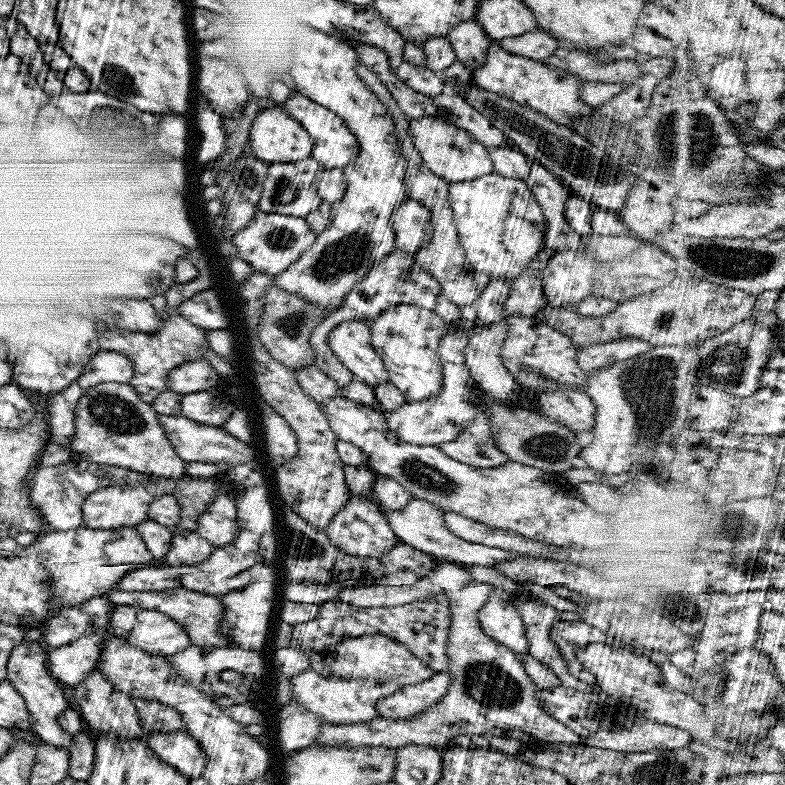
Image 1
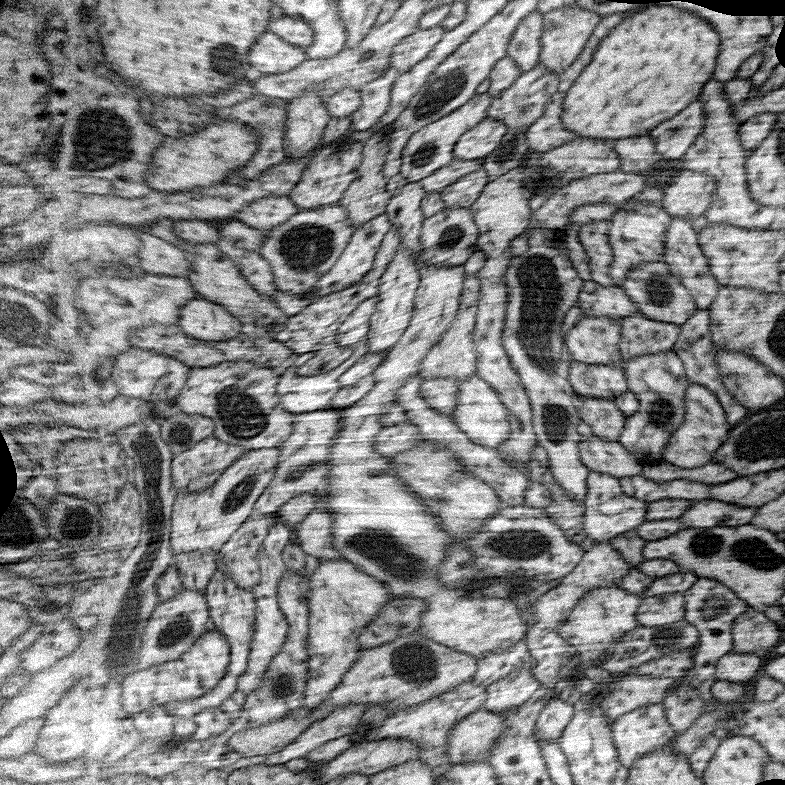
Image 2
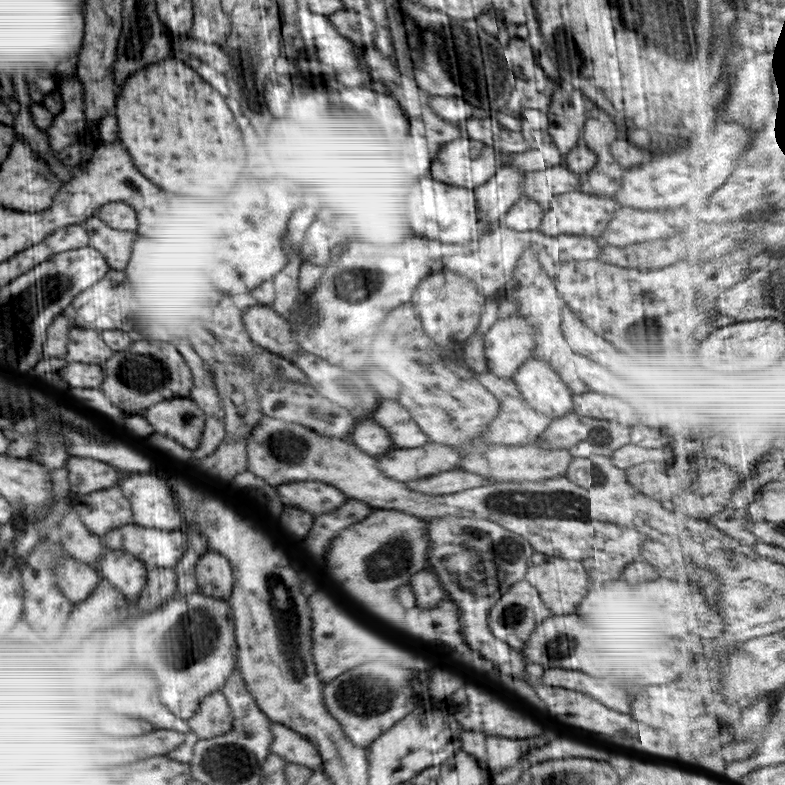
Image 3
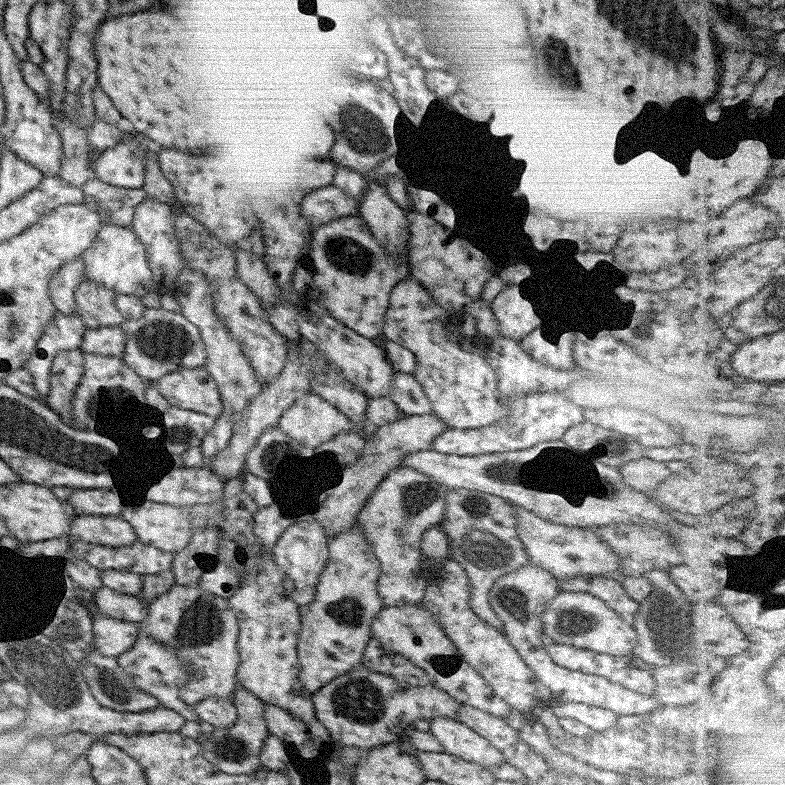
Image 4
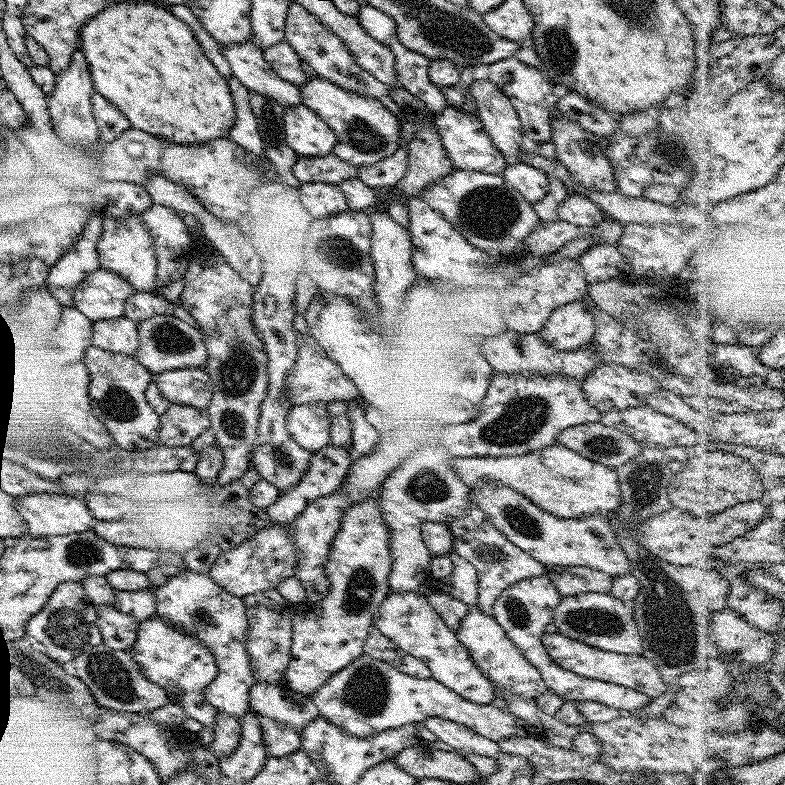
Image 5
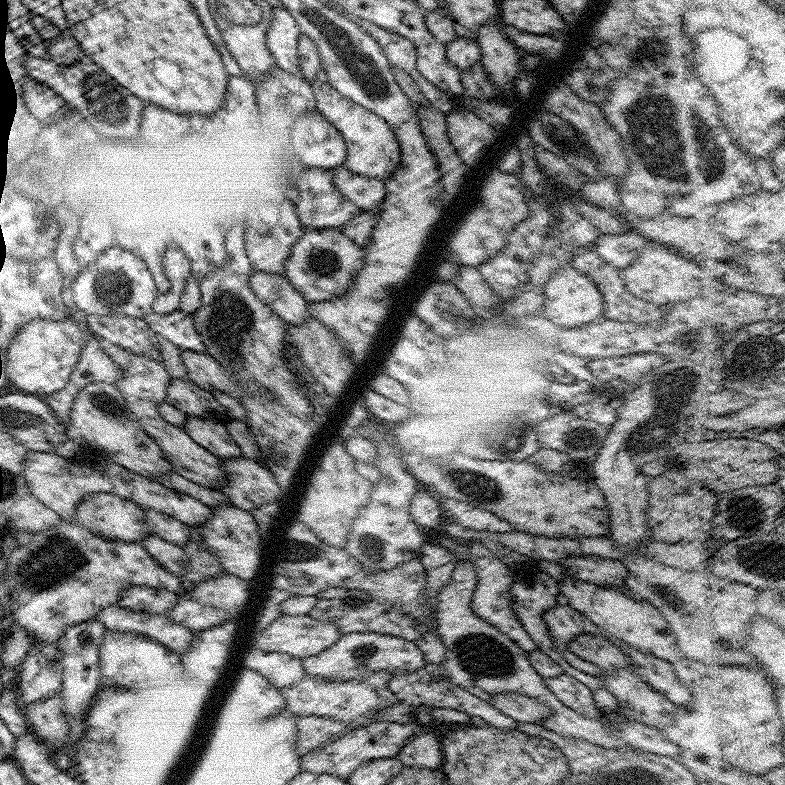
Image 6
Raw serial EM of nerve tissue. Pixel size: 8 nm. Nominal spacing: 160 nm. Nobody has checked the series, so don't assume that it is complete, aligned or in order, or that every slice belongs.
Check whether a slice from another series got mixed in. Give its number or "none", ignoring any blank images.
none

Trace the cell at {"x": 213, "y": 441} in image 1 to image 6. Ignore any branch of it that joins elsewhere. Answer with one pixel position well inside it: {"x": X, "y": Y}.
{"x": 144, "y": 379}

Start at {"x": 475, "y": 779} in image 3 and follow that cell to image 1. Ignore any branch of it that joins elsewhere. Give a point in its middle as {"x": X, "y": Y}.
{"x": 419, "y": 769}

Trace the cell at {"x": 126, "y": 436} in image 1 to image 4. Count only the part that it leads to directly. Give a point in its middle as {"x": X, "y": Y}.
{"x": 67, "y": 372}

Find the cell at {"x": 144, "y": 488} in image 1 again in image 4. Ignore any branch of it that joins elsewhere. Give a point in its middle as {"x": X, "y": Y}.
{"x": 33, "y": 515}

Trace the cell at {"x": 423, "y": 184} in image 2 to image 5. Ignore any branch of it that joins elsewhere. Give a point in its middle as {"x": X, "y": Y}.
{"x": 329, "y": 169}

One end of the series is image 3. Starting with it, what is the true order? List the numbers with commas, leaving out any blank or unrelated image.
3, 4, 5, 2, 6, 1

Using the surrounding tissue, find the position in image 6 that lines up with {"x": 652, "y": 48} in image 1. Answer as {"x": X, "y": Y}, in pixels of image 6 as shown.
{"x": 642, "y": 23}

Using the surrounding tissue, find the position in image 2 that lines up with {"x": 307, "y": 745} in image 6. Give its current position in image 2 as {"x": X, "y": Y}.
{"x": 467, "y": 732}

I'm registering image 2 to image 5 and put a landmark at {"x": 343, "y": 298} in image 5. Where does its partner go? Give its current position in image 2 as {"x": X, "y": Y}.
{"x": 439, "y": 284}

